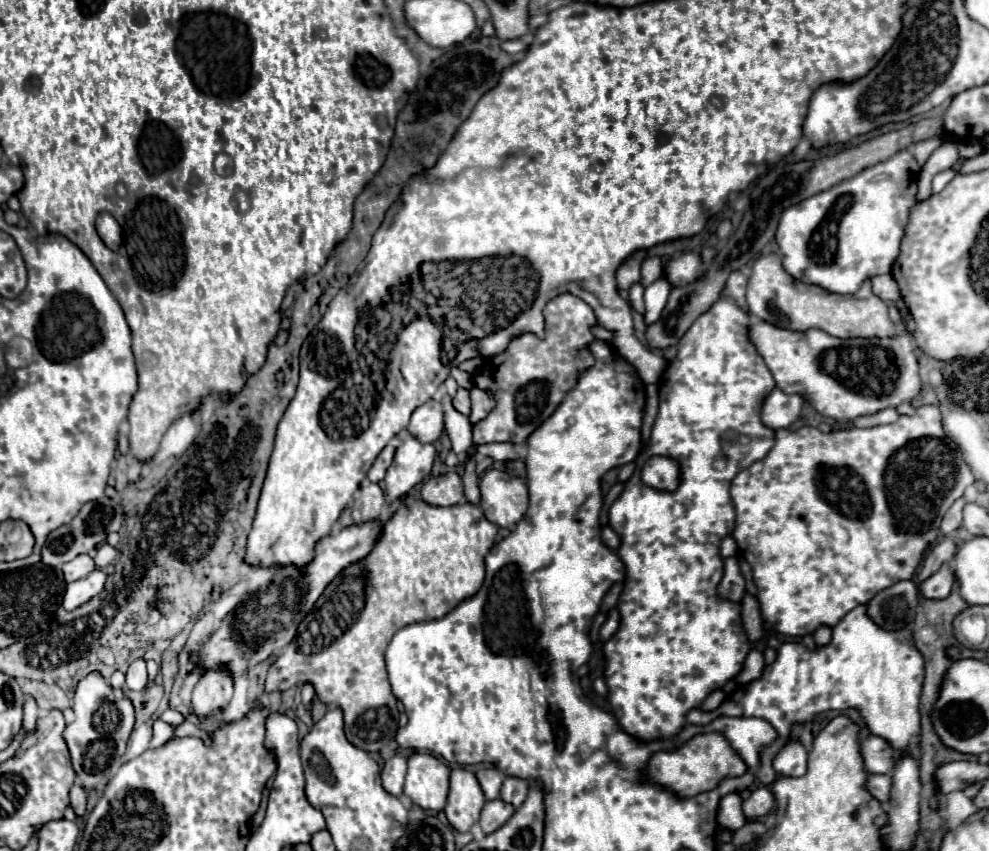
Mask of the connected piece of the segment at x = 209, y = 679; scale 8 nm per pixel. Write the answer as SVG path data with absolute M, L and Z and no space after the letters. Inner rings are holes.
M224 664L220 668L206 670L198 684L192 690L192 708L196 714L212 714L216 710L224 710L232 698L232 672Z

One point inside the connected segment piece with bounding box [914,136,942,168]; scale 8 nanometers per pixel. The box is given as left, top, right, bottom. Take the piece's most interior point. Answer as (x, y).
(922, 150)

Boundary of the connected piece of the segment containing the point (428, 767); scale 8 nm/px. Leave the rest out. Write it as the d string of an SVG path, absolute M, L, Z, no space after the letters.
M412 754L408 758L408 774L404 794L424 810L444 810L448 798L450 768L432 754Z

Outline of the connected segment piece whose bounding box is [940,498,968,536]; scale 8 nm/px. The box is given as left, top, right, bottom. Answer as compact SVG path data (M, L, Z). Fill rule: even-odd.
M960 498L960 500L956 500L956 502L950 506L950 510L946 512L946 516L944 516L944 520L942 520L942 526L940 526L940 532L942 532L944 536L956 532L956 530L962 526L962 508L964 508L966 504L968 504L968 500L966 500L966 498Z

